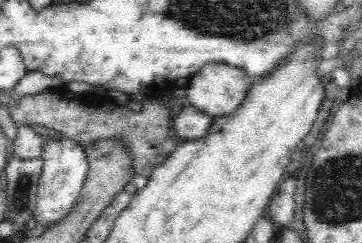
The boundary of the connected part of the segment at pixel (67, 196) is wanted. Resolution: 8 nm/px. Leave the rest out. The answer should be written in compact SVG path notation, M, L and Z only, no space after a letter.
M44 139L42 149L42 173L37 187L37 205L33 218L38 220L38 225L56 225L70 213L81 195L82 187L87 179L89 162L85 149L74 139Z

